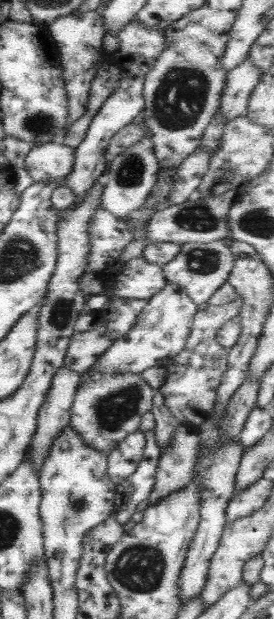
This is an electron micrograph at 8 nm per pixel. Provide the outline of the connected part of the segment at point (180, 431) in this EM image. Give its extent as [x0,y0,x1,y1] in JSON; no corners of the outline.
[144,424,199,506]

